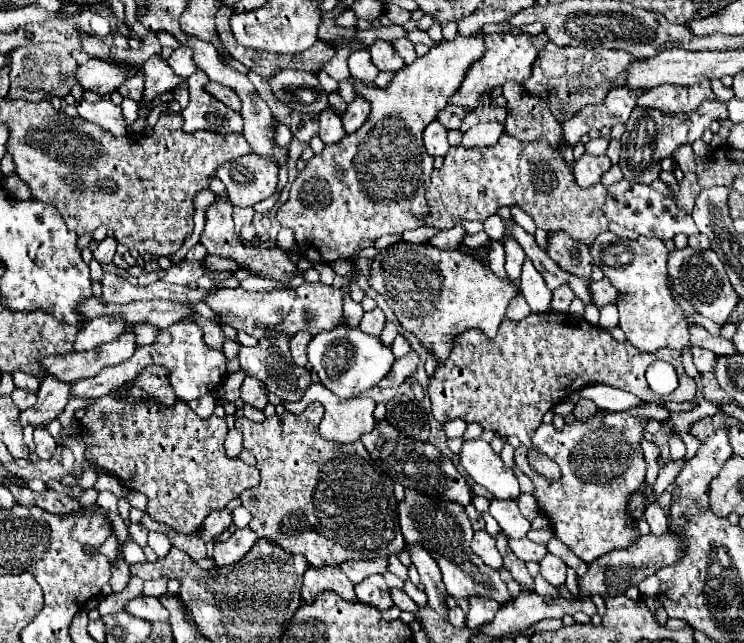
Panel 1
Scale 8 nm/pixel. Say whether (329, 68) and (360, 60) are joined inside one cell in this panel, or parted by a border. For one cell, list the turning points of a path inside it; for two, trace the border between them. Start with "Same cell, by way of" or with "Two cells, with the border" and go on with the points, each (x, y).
Two cells, with the border (351, 75), (347, 61), (350, 57), (350, 54), (353, 51), (355, 51), (356, 47)

